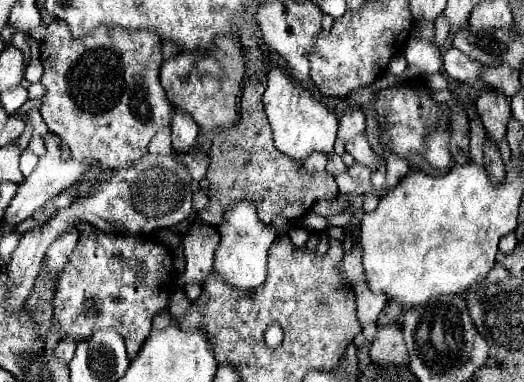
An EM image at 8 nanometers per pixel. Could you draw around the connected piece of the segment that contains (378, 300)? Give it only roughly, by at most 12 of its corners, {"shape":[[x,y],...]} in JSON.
{"shape":[[356,284],[356,316],[360,324],[374,324],[386,304],[384,294],[374,294]]}

